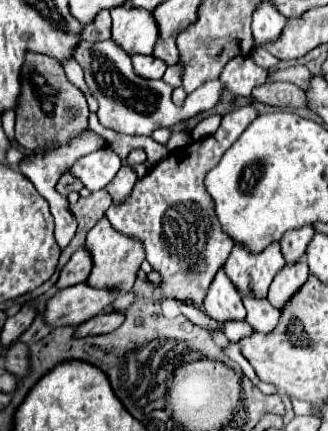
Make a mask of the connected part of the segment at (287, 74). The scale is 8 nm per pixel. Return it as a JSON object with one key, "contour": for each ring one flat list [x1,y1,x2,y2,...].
{"contour":[[289,66,289,68,283,68,283,70,277,70,277,72,271,72,269,74,269,80,285,80,285,82,293,82,297,86,301,86,303,90,307,90,307,84,309,84,309,78,311,78,311,72,307,66]]}

